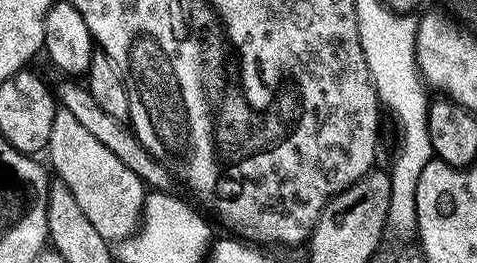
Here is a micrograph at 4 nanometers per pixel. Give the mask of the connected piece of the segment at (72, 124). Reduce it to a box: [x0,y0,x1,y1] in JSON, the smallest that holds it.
[46,110,146,241]

